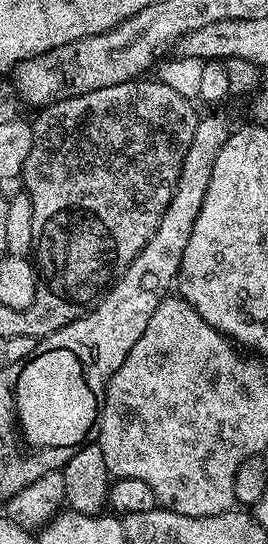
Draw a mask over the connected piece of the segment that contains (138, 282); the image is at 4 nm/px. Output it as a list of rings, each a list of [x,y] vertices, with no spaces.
[[[201,115],[197,119],[194,138],[190,141],[190,150],[186,150],[180,177],[170,198],[170,206],[166,206],[166,214],[162,214],[162,222],[158,222],[158,230],[154,230],[150,242],[146,242],[138,258],[130,262],[128,269],[112,285],[110,295],[101,296],[83,316],[78,317],[76,323],[62,326],[62,330],[54,330],[54,334],[43,337],[39,342],[44,348],[48,348],[48,344],[56,344],[56,348],[64,348],[64,352],[70,352],[84,350],[84,346],[104,346],[104,352],[108,350],[108,366],[121,367],[122,362],[126,362],[126,354],[134,350],[138,338],[142,338],[146,326],[150,326],[154,310],[158,310],[158,306],[177,283],[182,254],[186,250],[186,242],[190,242],[194,222],[202,210],[202,202],[214,174],[218,150],[226,146],[233,131],[234,124],[224,116]]]

